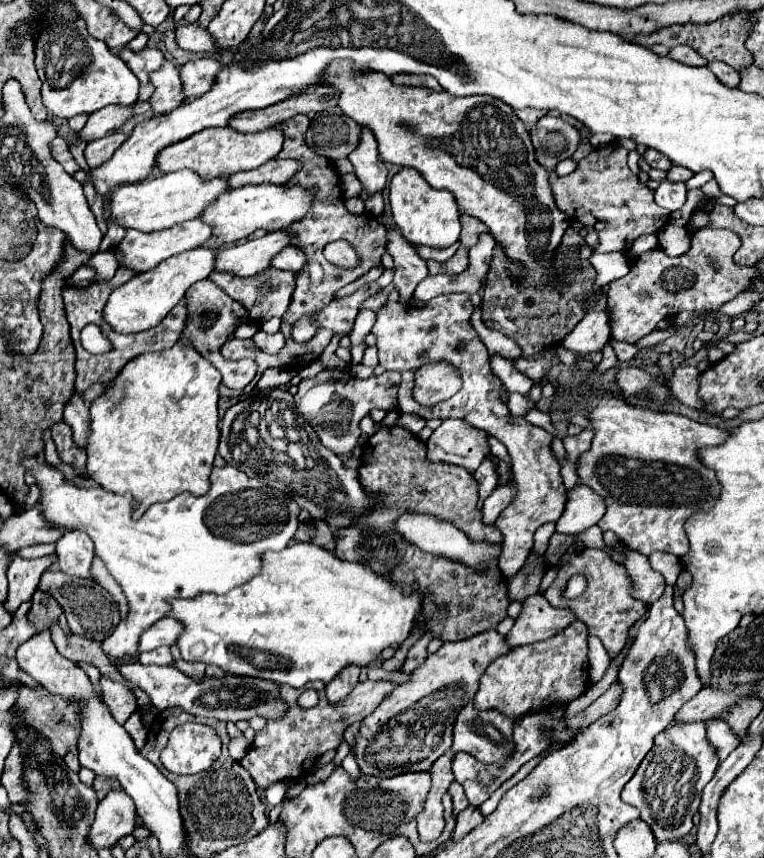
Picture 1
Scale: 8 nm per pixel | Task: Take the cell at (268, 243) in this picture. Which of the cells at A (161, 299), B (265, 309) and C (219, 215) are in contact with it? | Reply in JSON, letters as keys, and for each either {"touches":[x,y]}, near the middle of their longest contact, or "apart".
{"A":{"touches":[214,260]},"B":{"touches":[239,275]},"C":{"touches":[274,230]}}

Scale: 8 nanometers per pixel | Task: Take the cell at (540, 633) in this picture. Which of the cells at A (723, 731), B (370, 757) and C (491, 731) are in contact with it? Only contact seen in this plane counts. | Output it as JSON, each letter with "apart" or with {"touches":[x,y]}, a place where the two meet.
{"A":"apart","B":{"touches":[506,643]},"C":"apart"}

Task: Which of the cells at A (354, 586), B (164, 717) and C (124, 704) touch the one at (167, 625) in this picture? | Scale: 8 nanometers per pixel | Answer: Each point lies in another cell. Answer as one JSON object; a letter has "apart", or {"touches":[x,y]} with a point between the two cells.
{"A":{"touches":[181,626]},"B":"apart","C":"apart"}

